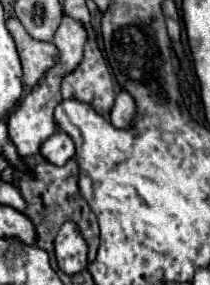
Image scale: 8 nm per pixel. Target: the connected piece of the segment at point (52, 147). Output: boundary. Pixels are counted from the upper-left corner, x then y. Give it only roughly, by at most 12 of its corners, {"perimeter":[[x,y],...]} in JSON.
{"perimeter":[[56,131],[40,149],[54,165],[74,157],[74,141]]}

